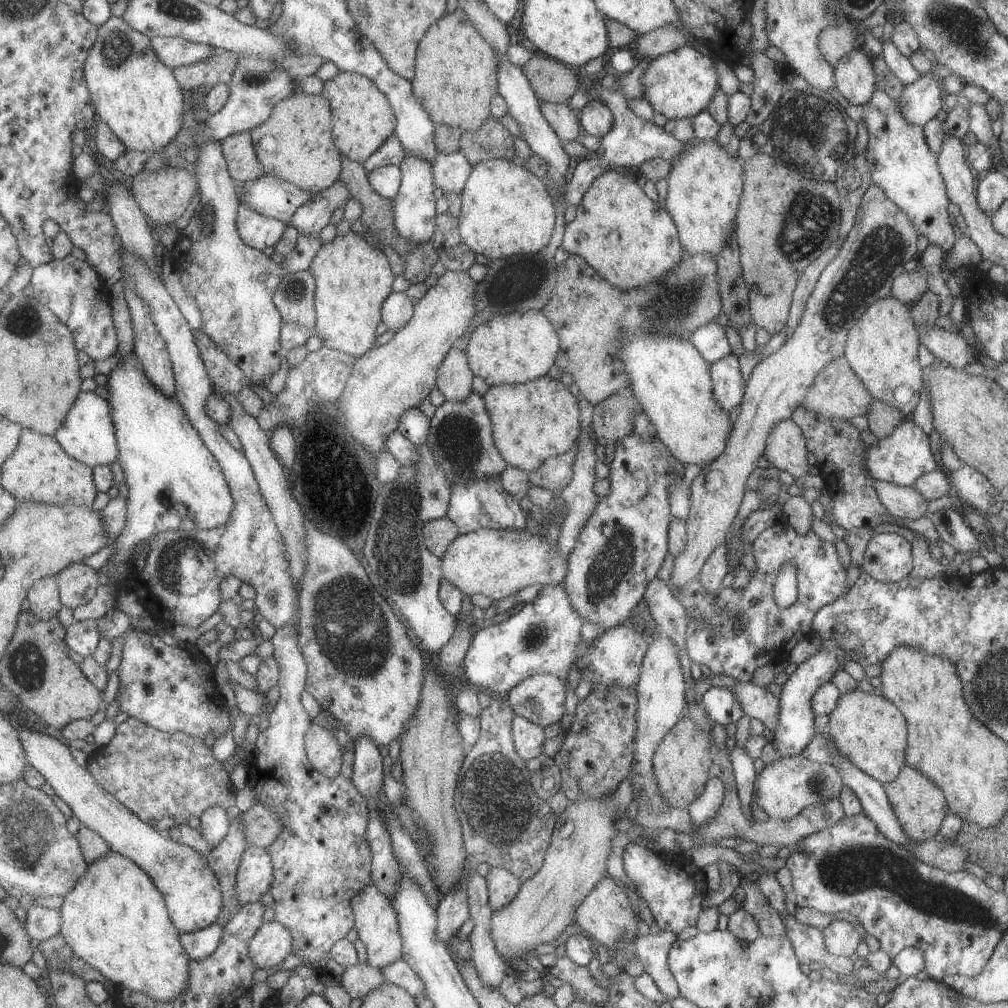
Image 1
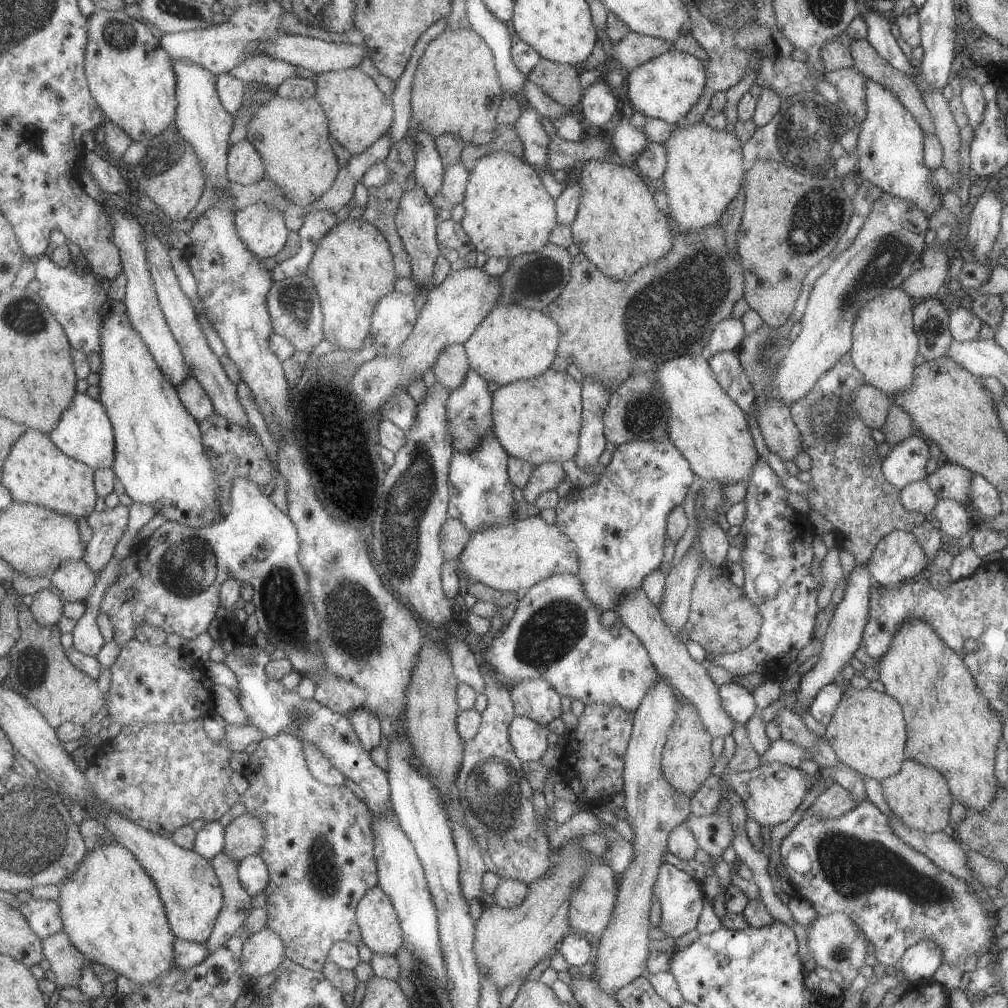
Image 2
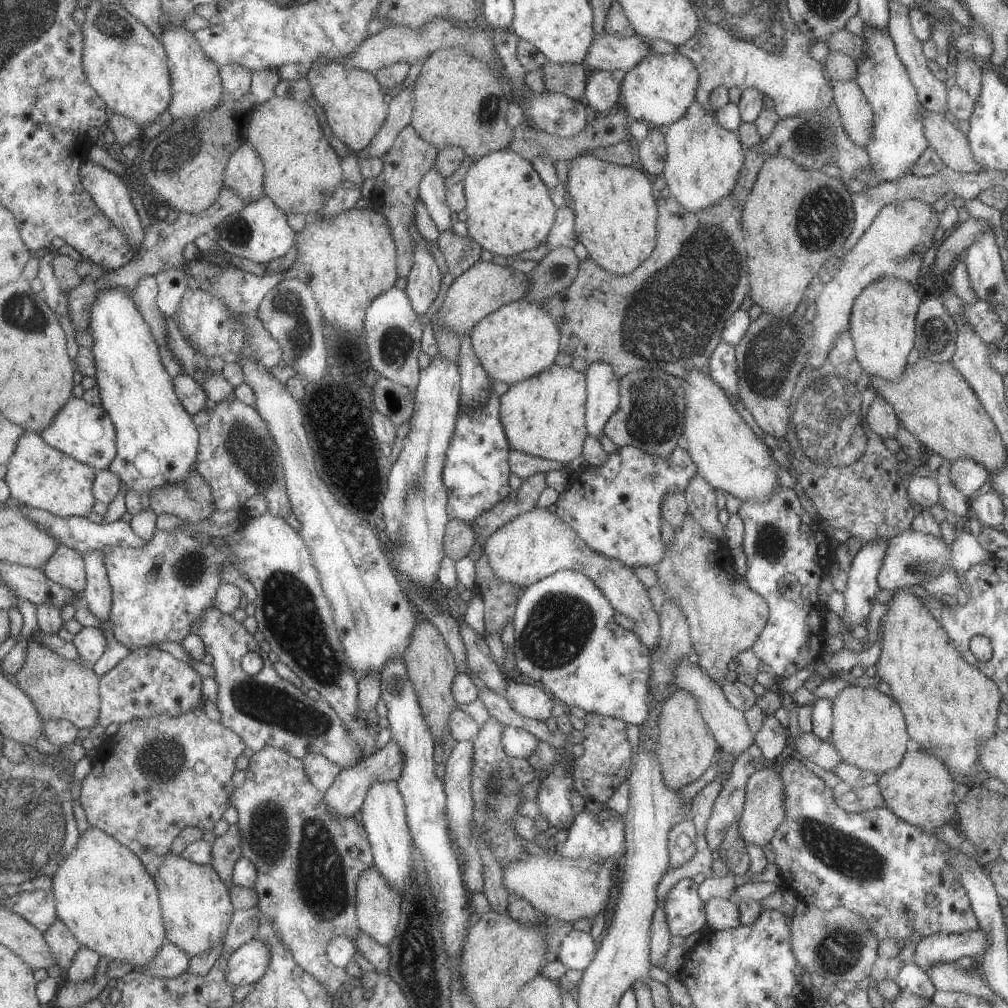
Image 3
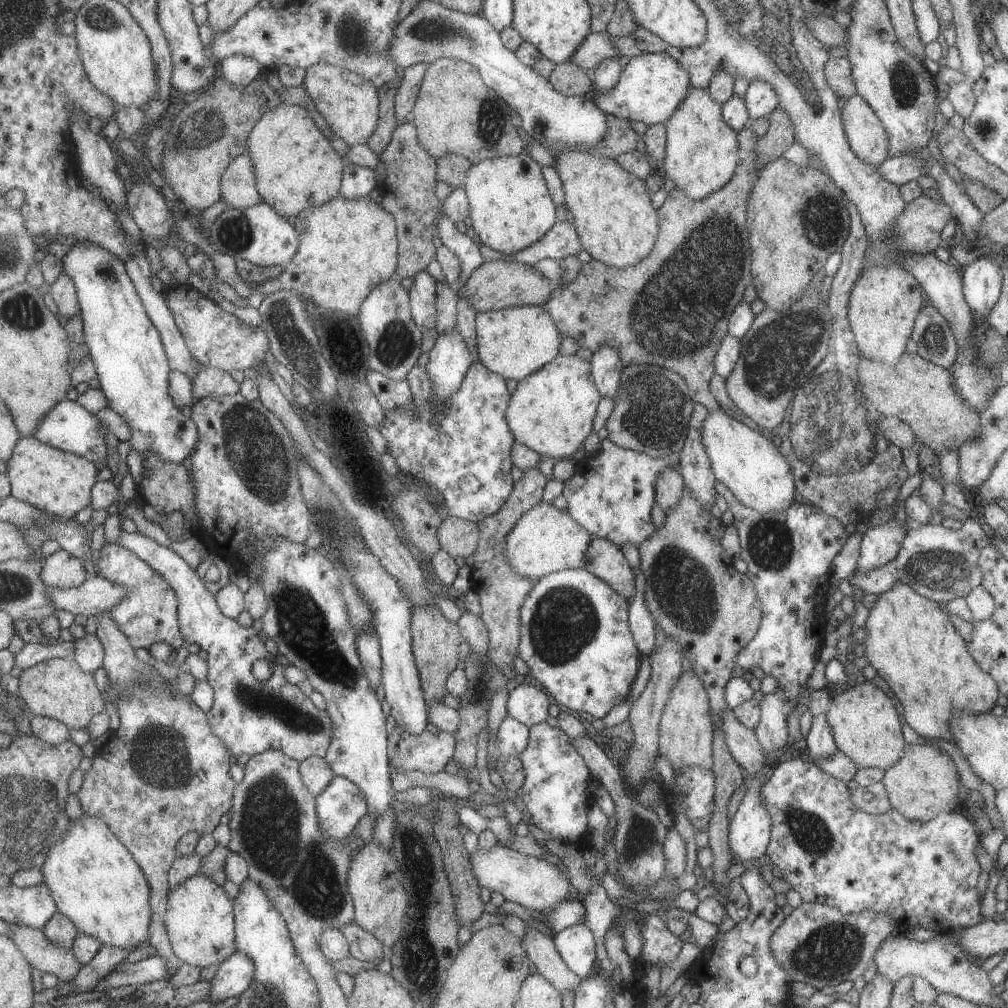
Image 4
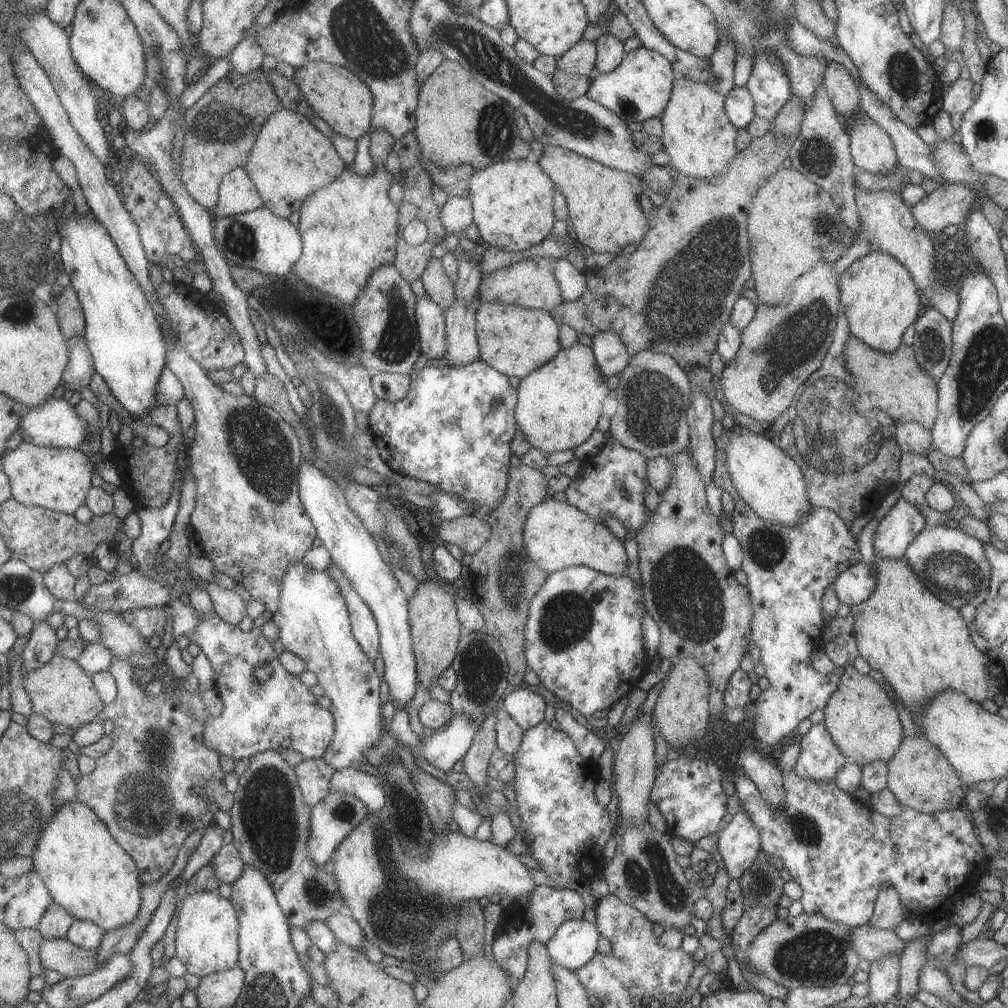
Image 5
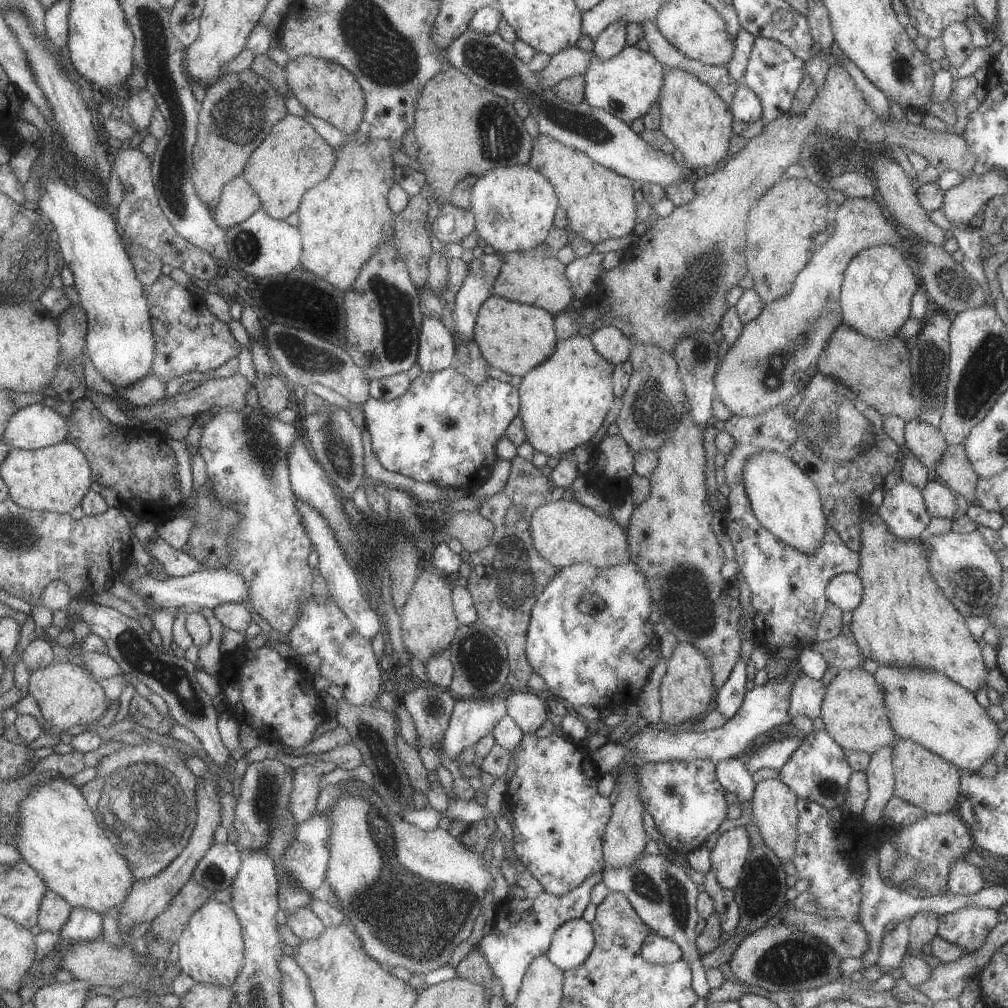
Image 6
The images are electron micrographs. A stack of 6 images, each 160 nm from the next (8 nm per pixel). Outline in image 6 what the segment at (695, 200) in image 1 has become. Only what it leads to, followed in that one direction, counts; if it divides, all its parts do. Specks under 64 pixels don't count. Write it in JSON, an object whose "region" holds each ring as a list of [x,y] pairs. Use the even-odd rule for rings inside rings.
{"region":[[[663,66],[663,86],[657,105],[660,109],[658,129],[681,153],[683,162],[693,170],[703,167],[710,171],[730,156],[729,142],[734,134],[732,114],[727,104],[693,74],[687,74],[681,68]]]}

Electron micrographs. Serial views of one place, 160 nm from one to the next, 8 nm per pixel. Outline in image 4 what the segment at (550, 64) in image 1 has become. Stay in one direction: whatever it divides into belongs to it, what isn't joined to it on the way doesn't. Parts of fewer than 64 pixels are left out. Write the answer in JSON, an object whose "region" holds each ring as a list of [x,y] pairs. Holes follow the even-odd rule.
{"region":[[[571,60],[555,63],[547,80],[554,91],[564,96],[588,96],[592,93],[590,73],[575,66]]]}

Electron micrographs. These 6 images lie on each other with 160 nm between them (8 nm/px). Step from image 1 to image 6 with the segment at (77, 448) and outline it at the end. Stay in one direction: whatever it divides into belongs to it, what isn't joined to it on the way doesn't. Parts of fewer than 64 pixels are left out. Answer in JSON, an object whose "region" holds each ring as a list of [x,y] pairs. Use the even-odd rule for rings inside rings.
{"region":[[[42,403],[23,408],[13,416],[3,434],[11,449],[37,451],[66,441],[69,418]]]}

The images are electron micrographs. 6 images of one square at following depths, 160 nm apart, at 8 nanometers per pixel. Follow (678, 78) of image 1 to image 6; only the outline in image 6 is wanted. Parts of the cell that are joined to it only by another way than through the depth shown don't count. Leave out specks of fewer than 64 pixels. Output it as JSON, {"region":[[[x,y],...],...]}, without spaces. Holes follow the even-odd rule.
{"region":[[[626,45],[609,60],[599,60],[591,53],[583,76],[585,102],[591,107],[613,114],[627,125],[643,117],[653,104],[657,104],[663,86],[663,66],[648,51],[643,52],[633,45]]]}

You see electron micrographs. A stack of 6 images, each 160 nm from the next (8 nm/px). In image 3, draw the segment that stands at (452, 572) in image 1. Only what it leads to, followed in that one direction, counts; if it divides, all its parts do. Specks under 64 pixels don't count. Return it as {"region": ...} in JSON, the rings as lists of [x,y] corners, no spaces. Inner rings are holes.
{"region":[[[535,506],[530,511],[517,515],[513,520],[508,521],[493,534],[490,534],[489,538],[486,538],[483,554],[488,558],[489,566],[493,569],[497,578],[517,585],[522,590],[537,582],[540,578],[557,571],[571,569],[583,573],[605,595],[605,598],[617,613],[628,616],[633,620],[633,633],[649,650],[657,644],[660,627],[659,616],[653,611],[651,602],[647,597],[646,588],[636,578],[634,570],[623,563],[620,564],[617,559],[604,557],[601,553],[587,547],[585,542],[577,536],[577,533],[567,523],[564,523],[556,513],[549,513],[546,509]],[[681,659],[674,670],[674,683],[677,689],[683,689],[693,695],[700,715],[705,724],[709,727],[711,734],[719,750],[727,753],[736,759],[744,750],[754,743],[754,734],[750,731],[745,722],[742,712],[735,710],[727,700],[719,684],[714,683],[709,676],[699,668],[697,664],[687,663],[687,659]]]}

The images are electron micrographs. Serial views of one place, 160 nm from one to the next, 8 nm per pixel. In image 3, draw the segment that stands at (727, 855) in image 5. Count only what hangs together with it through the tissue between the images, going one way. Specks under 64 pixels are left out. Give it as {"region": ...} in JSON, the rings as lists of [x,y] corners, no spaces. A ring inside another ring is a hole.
{"region":[[[763,767],[761,770],[753,771],[746,780],[744,792],[744,805],[741,816],[737,821],[738,834],[745,846],[755,845],[763,848],[769,844],[773,833],[781,824],[784,817],[782,806],[782,784],[778,775],[778,768]]]}

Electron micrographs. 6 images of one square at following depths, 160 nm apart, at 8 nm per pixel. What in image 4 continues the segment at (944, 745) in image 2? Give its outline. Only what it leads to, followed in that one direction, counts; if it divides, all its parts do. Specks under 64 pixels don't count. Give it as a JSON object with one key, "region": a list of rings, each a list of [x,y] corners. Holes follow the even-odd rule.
{"region":[[[895,582],[889,591],[877,596],[875,604],[868,611],[869,616],[864,624],[865,638],[862,641],[864,655],[877,676],[887,683],[891,695],[899,701],[903,709],[903,720],[923,739],[943,740],[953,745],[953,738],[949,734],[949,718],[953,712],[989,712],[999,696],[997,684],[977,668],[965,648],[963,638],[951,624],[949,614],[939,608],[937,603],[913,592],[908,585]]]}

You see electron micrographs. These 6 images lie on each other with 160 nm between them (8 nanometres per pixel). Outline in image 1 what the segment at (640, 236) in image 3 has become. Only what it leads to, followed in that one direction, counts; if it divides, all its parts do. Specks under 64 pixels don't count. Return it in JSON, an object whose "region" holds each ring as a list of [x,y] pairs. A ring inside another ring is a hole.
{"region":[[[613,168],[601,172],[585,190],[559,248],[581,256],[603,280],[621,290],[655,280],[677,265],[683,252],[667,210],[649,199],[635,179]]]}

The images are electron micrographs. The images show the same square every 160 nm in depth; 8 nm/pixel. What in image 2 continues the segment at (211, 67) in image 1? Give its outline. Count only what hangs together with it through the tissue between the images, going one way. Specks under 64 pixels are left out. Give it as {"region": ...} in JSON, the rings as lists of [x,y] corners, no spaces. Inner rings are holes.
{"region":[[[255,55],[248,57],[230,71],[235,78],[245,84],[258,83],[274,88],[286,78],[295,75],[294,65],[281,59],[271,58],[269,55]]]}

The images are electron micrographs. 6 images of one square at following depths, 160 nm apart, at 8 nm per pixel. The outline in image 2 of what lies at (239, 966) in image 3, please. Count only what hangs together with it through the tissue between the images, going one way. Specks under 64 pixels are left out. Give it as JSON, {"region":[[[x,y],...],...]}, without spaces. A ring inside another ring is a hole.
{"region":[[[263,927],[248,936],[241,951],[240,967],[247,979],[274,972],[284,959],[284,943],[276,932]]]}

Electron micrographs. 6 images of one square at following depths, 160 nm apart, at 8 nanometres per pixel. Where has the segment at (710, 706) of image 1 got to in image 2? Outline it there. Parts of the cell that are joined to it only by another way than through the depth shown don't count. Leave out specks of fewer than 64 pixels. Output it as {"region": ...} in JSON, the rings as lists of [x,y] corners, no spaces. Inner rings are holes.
{"region":[[[735,681],[718,686],[718,695],[721,706],[735,724],[744,725],[757,710],[752,691]]]}

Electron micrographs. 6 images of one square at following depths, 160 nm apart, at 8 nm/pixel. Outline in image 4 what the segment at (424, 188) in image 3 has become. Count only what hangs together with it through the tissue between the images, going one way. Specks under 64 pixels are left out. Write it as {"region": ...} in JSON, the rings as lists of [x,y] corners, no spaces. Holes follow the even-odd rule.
{"region":[[[443,210],[439,212],[439,218],[437,218],[437,235],[441,239],[442,246],[449,248],[459,258],[461,274],[459,274],[458,281],[459,288],[463,288],[469,274],[484,262],[477,248],[477,241],[459,233],[455,223],[447,218],[447,214]]]}

